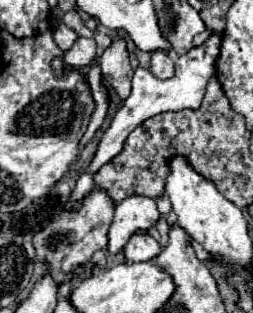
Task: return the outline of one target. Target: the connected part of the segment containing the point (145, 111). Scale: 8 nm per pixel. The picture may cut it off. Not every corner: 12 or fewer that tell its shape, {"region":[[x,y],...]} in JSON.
{"region":[[223,34],[175,62],[175,76],[137,68],[89,170],[67,206],[95,190],[93,174],[147,118],[201,106]]}

